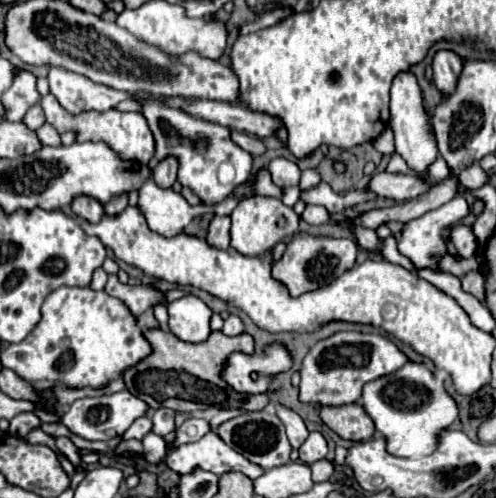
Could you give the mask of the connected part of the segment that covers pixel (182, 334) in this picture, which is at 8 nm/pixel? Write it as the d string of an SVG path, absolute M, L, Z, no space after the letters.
M194 295L180 297L168 307L168 327L170 331L186 343L202 343L210 335L212 311L204 301Z

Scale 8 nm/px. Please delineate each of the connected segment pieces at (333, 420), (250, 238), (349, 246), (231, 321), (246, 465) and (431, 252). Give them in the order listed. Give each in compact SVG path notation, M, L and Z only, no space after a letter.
M358 403L344 407L320 407L322 421L346 441L370 441L376 433L376 425Z
M256 195L252 199L244 199L232 211L232 247L248 257L264 255L276 243L292 237L298 231L300 217L294 213L292 207L286 207L280 199Z
M298 233L286 241L286 251L280 257L280 261L274 263L272 275L274 279L278 279L288 287L292 297L298 297L306 291L314 291L318 287L332 283L344 271L352 269L356 263L356 253L358 253L358 247L352 239L334 239L334 237Z
M230 315L230 317L224 321L222 333L224 333L224 335L240 335L240 333L244 333L244 325L242 325L240 317L238 317L238 315Z
M206 433L200 441L178 447L174 453L164 457L164 463L176 473L190 473L194 467L202 467L216 475L228 471L240 471L250 479L256 479L264 473L262 467L250 463L246 457L228 447L216 433Z
M460 195L460 197L454 197L452 201L444 203L442 207L434 209L434 211L428 211L424 213L422 217L418 219L412 219L404 225L402 229L402 235L398 239L398 251L408 257L412 261L412 265L416 269L432 269L432 271L440 271L438 269L438 263L440 259L448 253L448 237L450 237L450 229L462 221L466 215L470 213L470 205L468 201Z

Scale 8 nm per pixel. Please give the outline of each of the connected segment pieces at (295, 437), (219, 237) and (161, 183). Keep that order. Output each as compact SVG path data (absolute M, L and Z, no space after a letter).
M278 405L278 407L276 407L276 415L280 417L280 421L282 421L284 427L286 427L286 435L288 435L290 445L292 445L294 449L298 449L298 447L304 443L304 439L308 437L308 429L306 429L302 417L300 417L298 413L294 413L292 409L284 407L284 405Z
M216 215L208 227L206 241L218 249L230 249L230 221Z
M168 157L162 163L158 163L158 167L154 169L152 177L154 177L158 187L170 189L174 185L174 181L176 181L176 171L178 171L178 161L174 157Z

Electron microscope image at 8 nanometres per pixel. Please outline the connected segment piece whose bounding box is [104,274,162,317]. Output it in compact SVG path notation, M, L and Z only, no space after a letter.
M117 274L108 276L108 283L106 283L104 291L110 297L116 297L116 299L124 301L124 305L130 309L130 313L134 317L142 315L148 307L154 307L154 305L162 303L162 293L156 291L152 285L138 285L138 287L124 285L124 283L118 281Z

